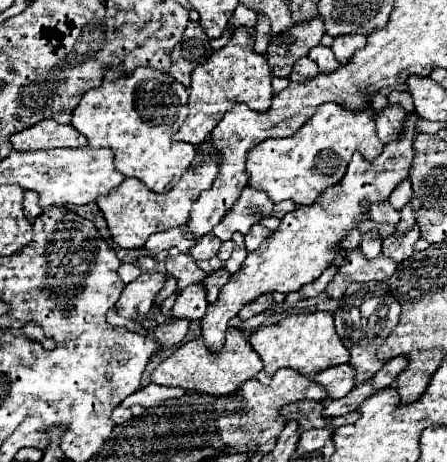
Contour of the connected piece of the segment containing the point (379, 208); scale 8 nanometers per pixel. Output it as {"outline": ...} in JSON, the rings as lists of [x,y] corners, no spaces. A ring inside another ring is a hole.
{"outline":[[[382,201],[382,205],[372,205],[370,217],[378,223],[398,223],[400,221],[400,213],[388,201]]]}

